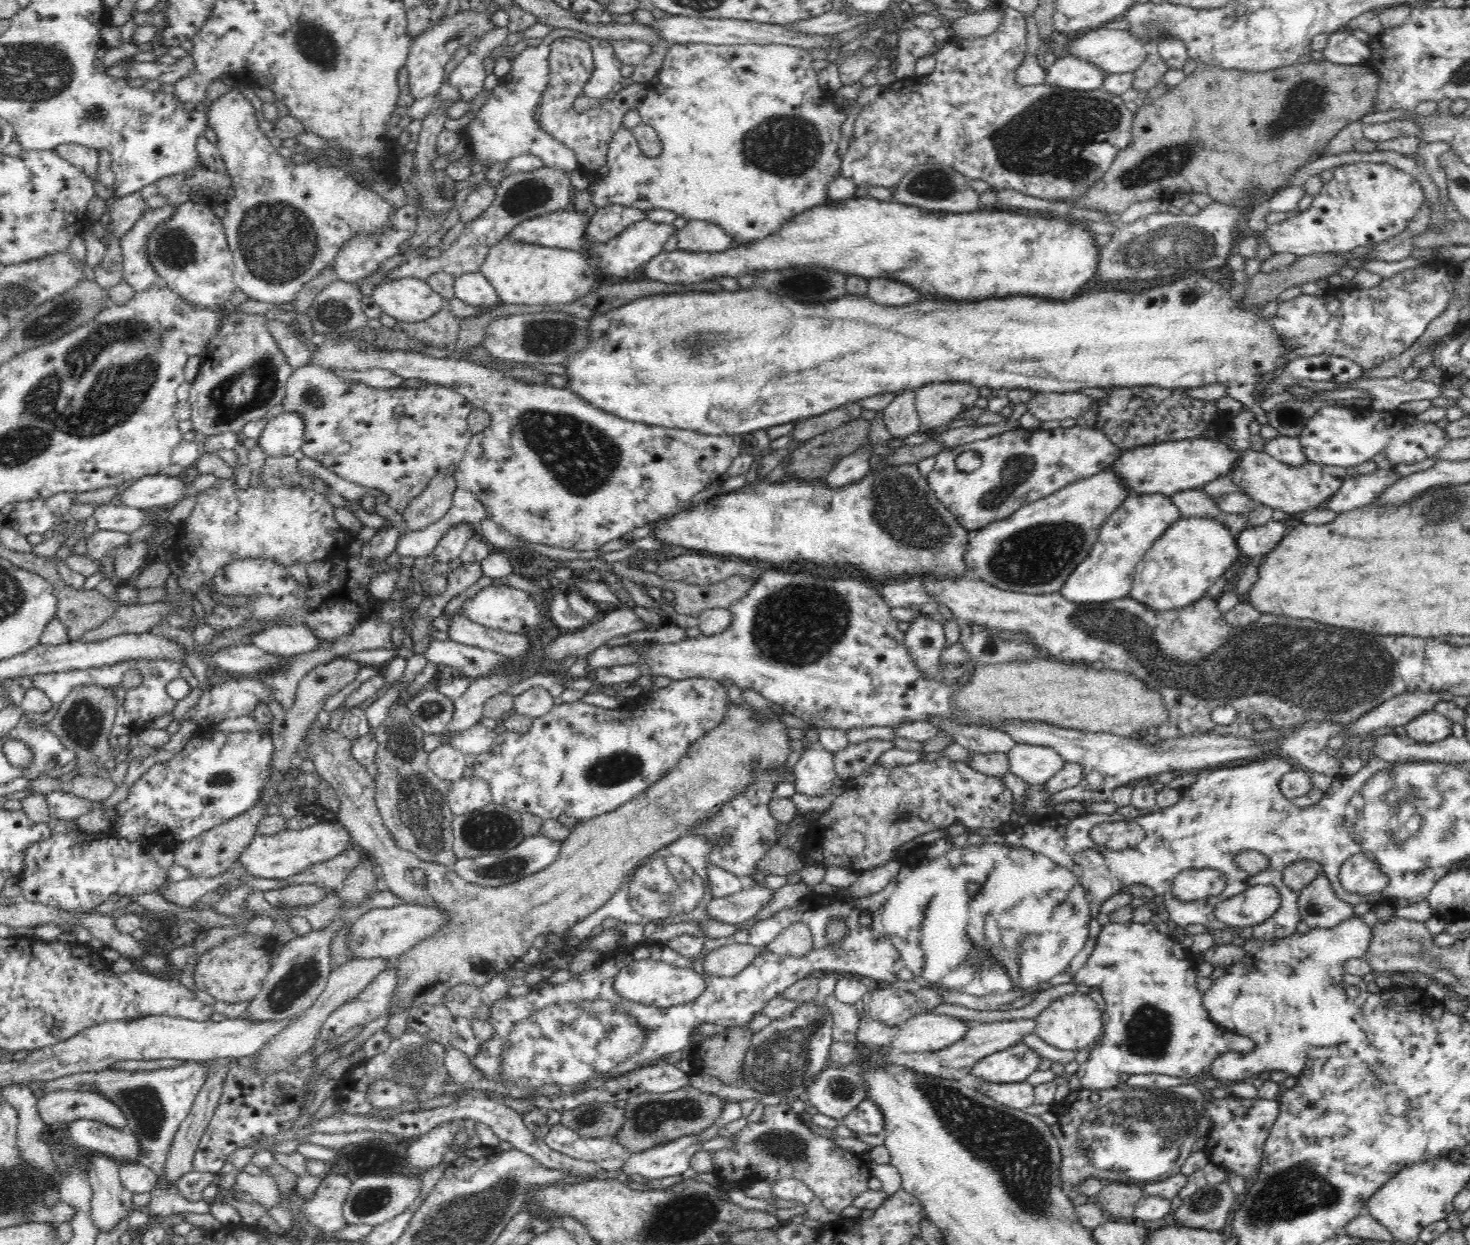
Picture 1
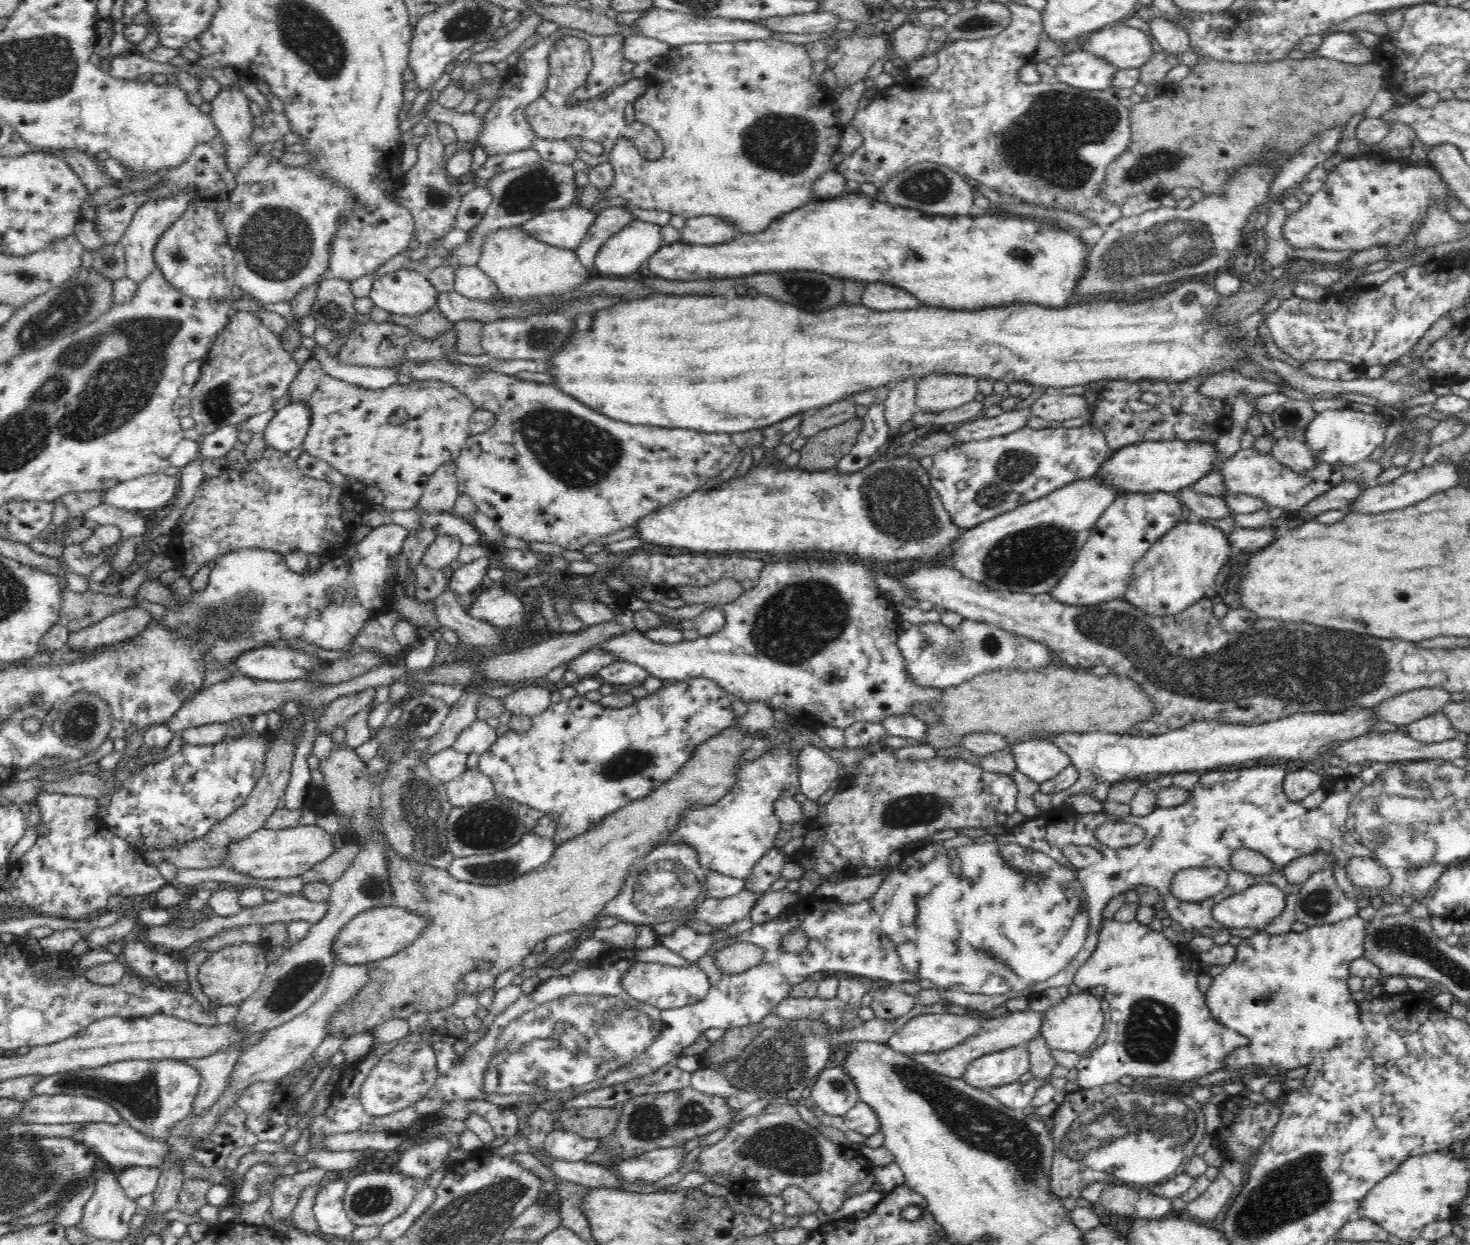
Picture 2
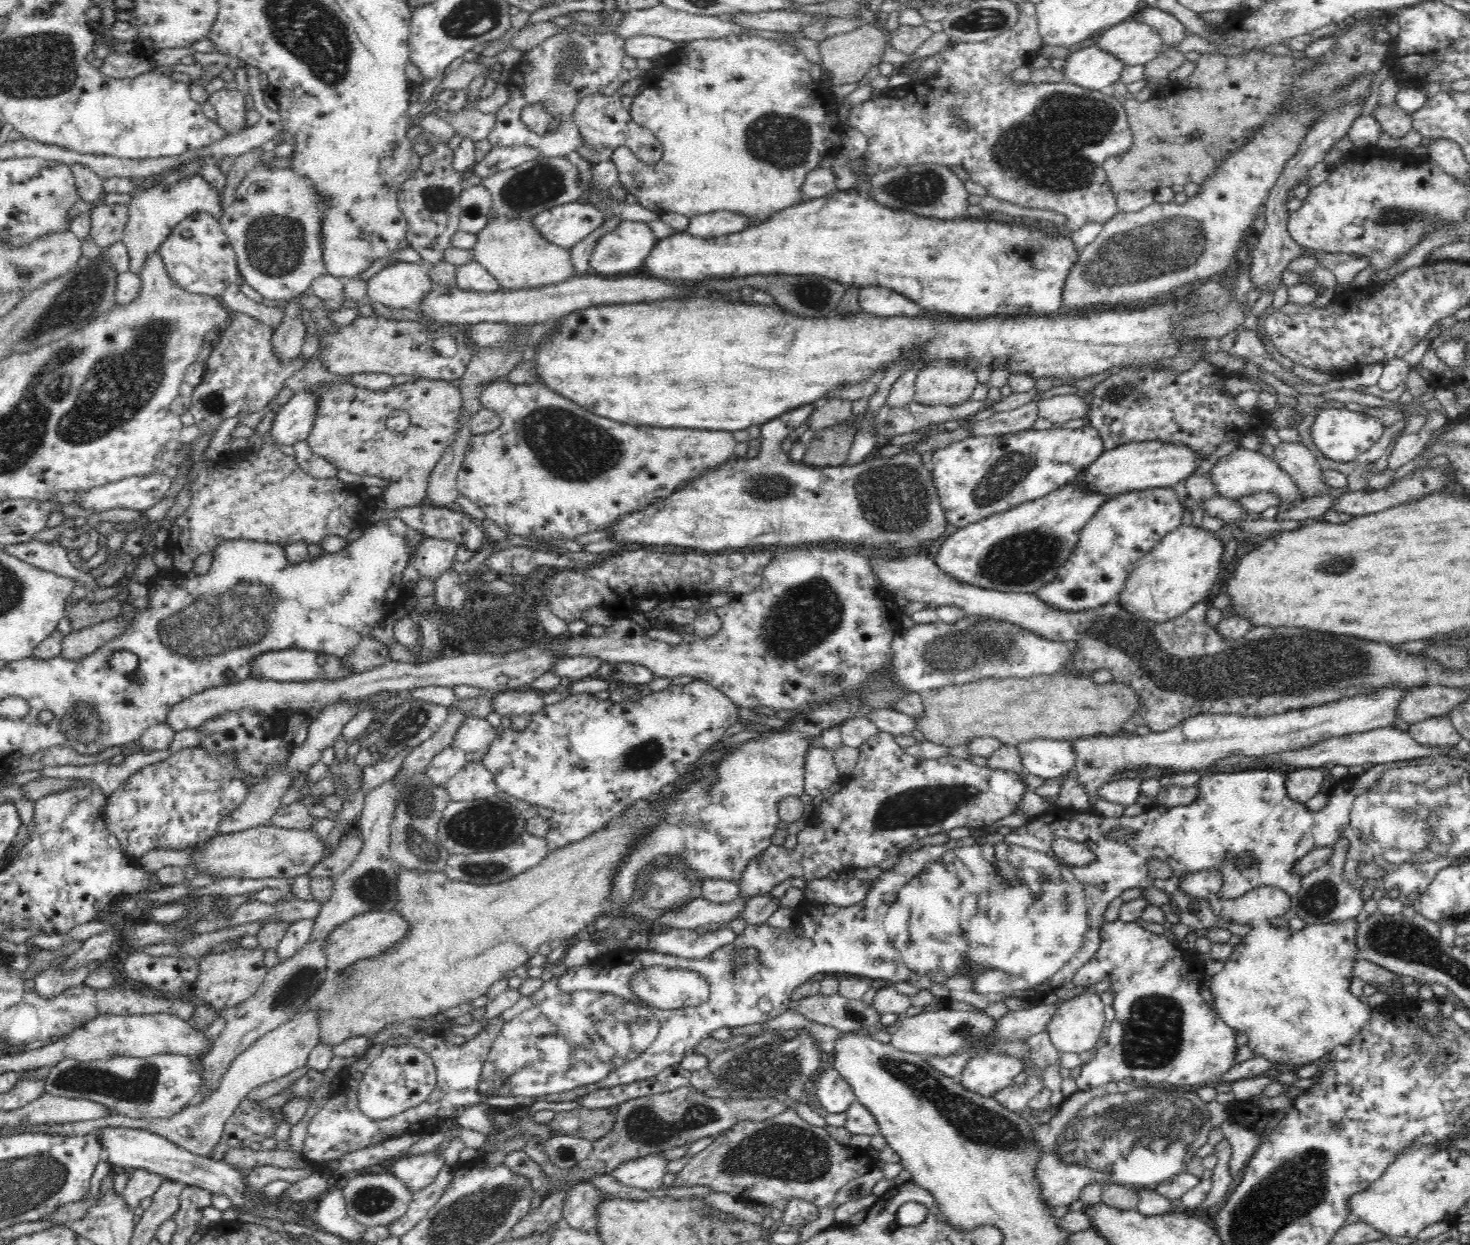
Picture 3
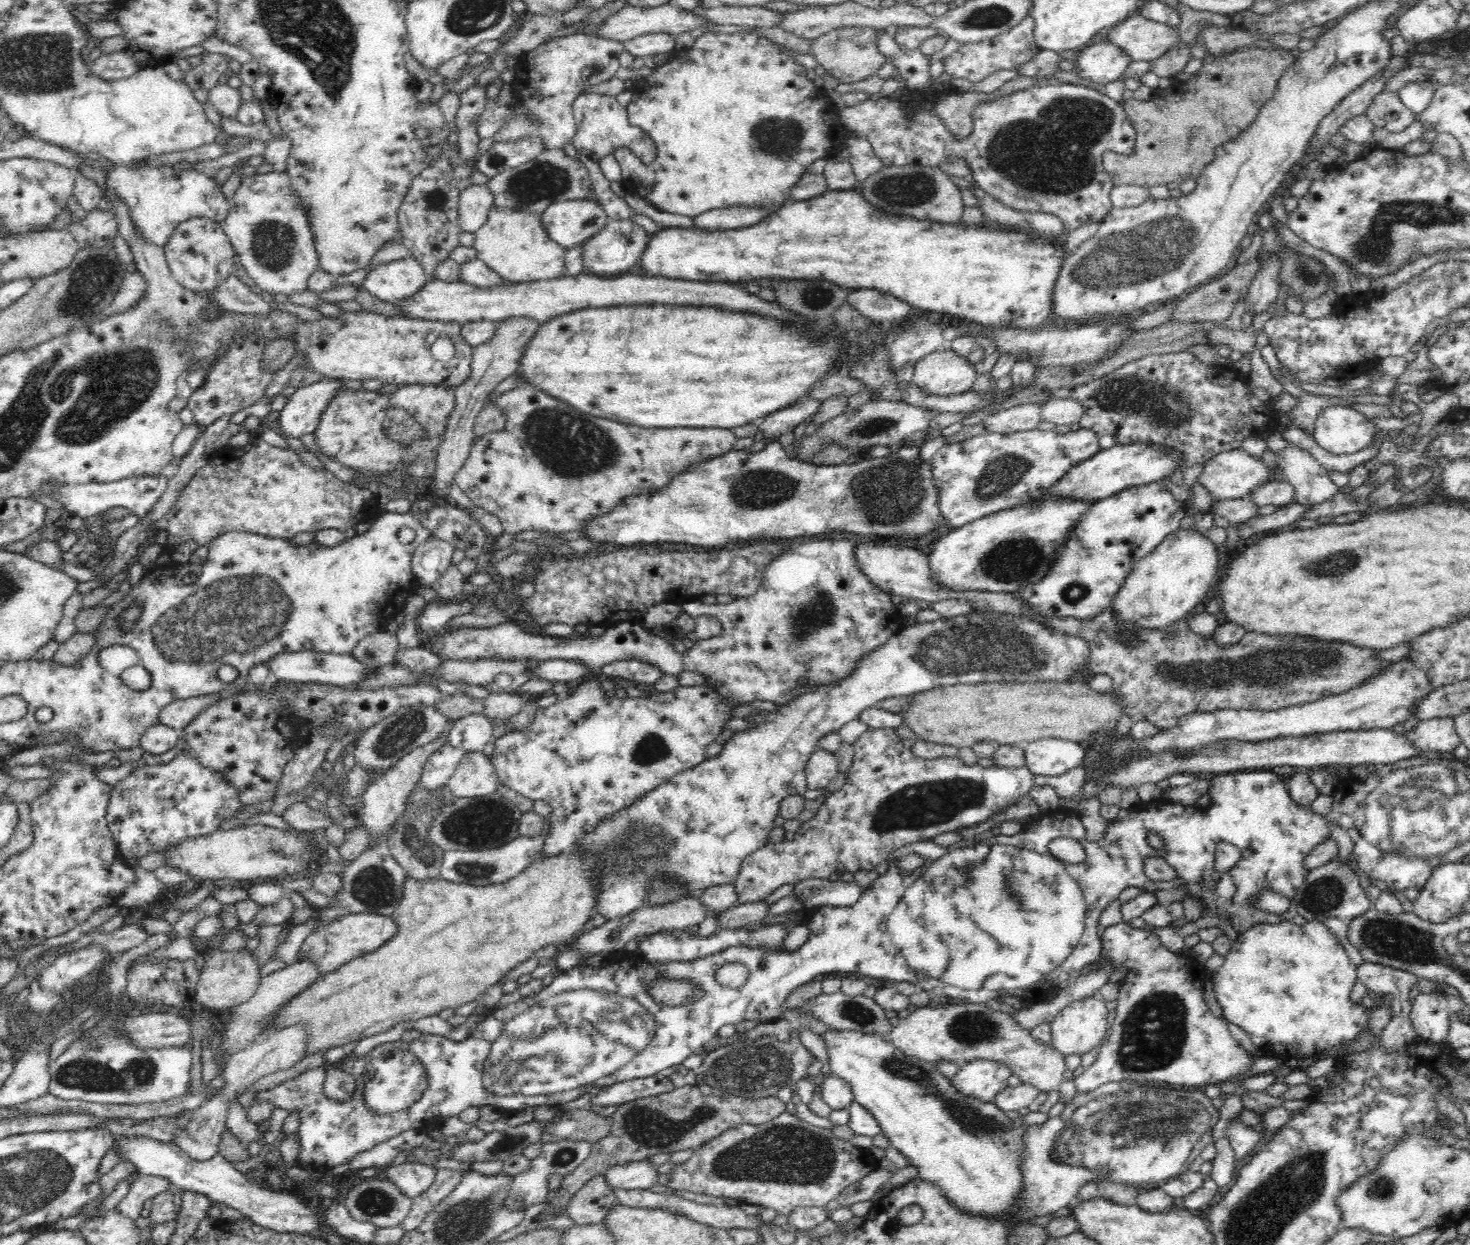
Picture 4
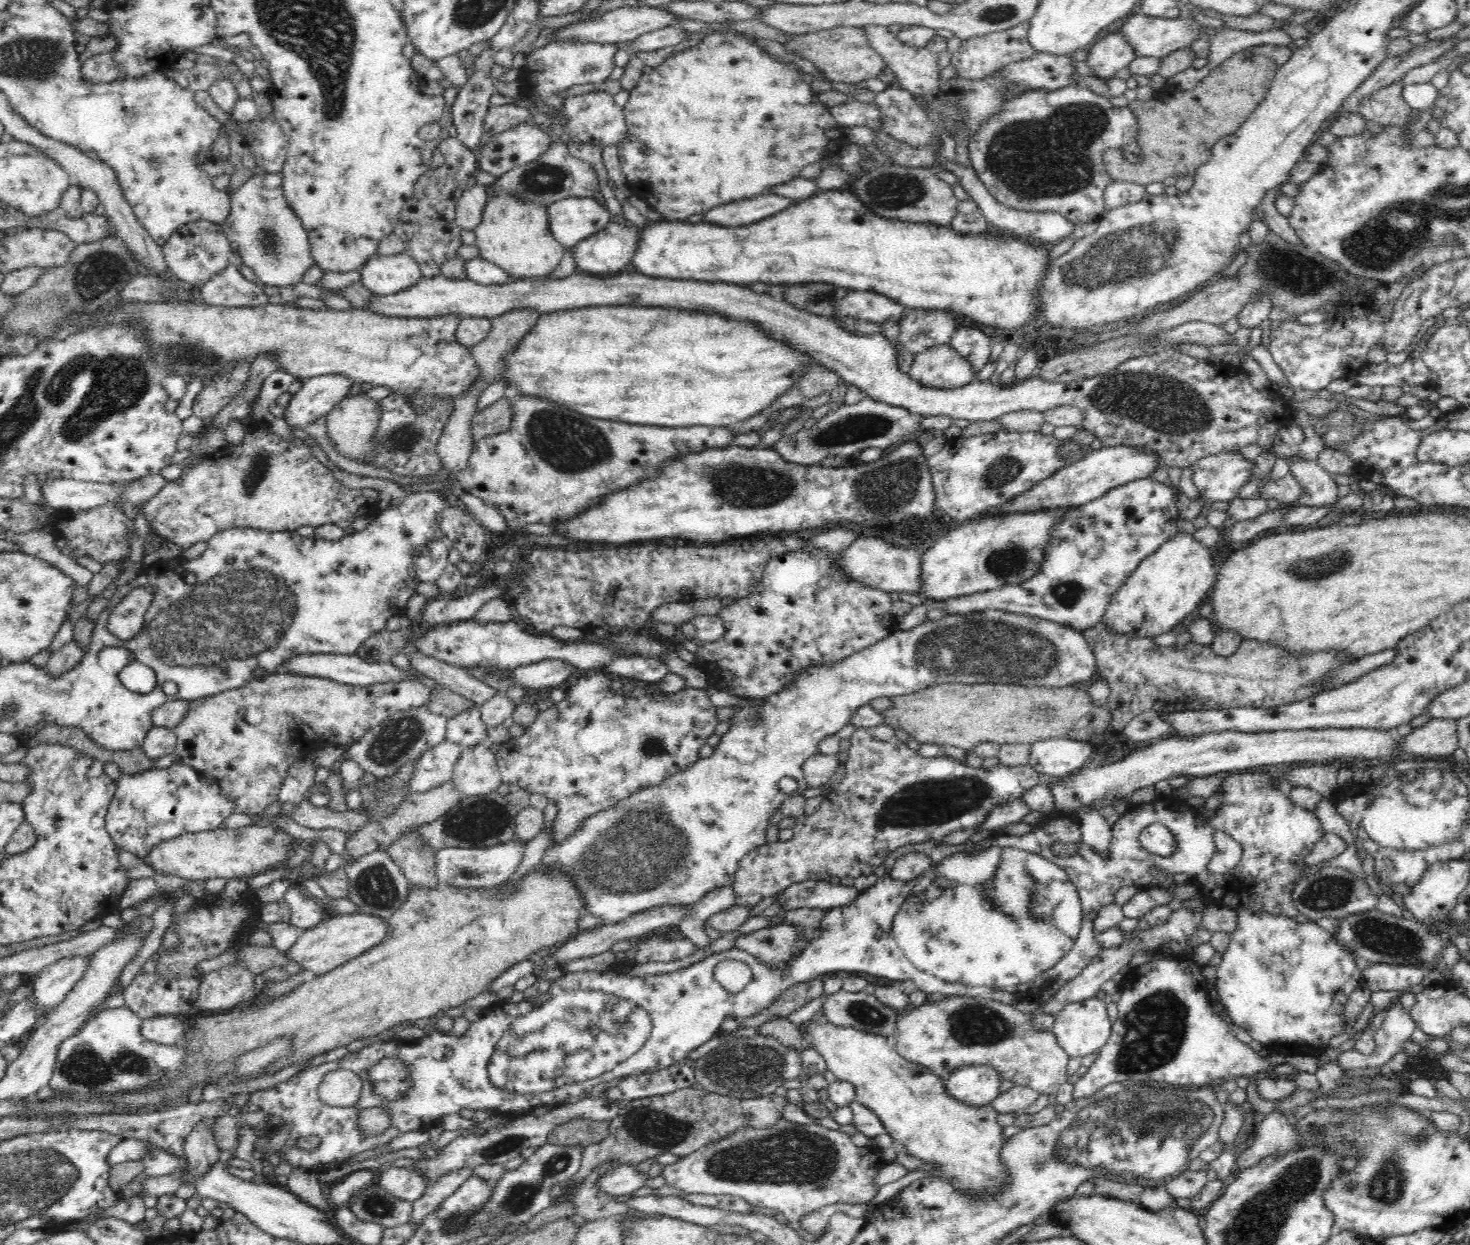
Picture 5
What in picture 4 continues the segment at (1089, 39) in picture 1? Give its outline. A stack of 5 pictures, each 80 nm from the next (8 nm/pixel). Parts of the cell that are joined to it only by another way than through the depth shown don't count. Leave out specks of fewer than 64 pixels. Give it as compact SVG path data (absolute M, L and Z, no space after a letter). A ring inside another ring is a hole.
M1139 12L1114 26L1107 40L1123 50L1134 62L1156 60L1167 50L1176 48L1176 42L1180 43L1178 28L1148 20Z

